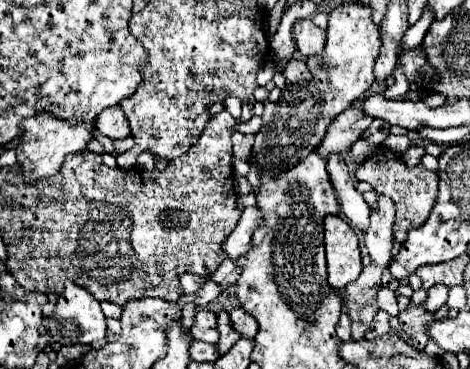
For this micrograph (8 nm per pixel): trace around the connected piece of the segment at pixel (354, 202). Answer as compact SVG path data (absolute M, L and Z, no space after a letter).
M329 155L327 171L331 175L331 183L335 187L339 207L341 207L341 213L345 215L345 221L353 229L367 233L371 209L365 203L365 199L361 197L361 193L355 189L353 181L349 177L349 171L347 171L347 163L339 155Z

